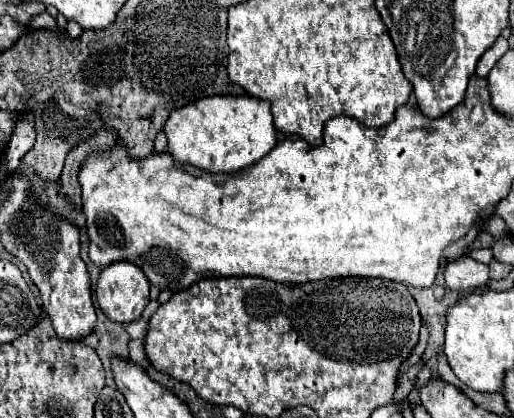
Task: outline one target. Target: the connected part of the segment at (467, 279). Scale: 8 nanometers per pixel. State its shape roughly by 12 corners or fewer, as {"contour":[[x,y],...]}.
{"contour":[[460,257],[446,265],[446,285],[476,291],[488,283],[488,265]]}

